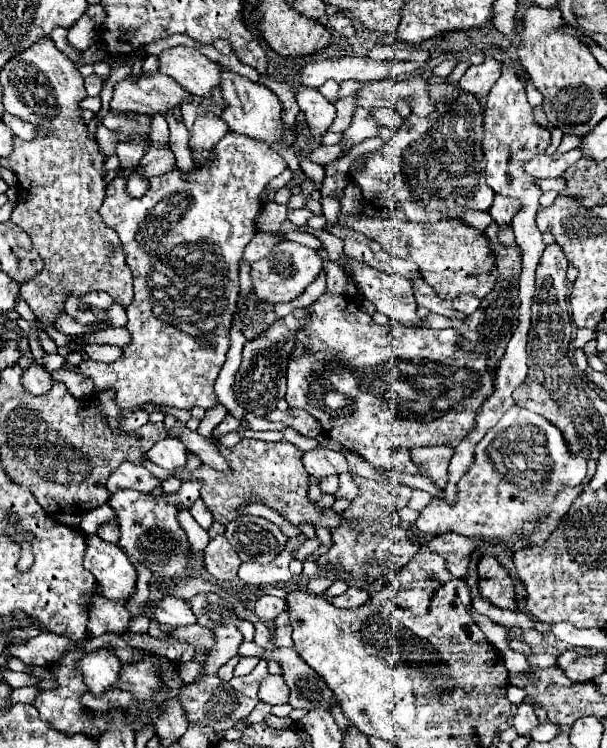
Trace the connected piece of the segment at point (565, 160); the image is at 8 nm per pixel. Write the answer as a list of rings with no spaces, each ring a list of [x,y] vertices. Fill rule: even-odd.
[[[572,148],[564,152],[560,158],[554,158],[550,154],[540,154],[532,162],[524,164],[524,170],[534,178],[558,178],[564,174],[564,170],[568,170],[568,166],[576,164],[580,158],[582,158],[580,148]]]

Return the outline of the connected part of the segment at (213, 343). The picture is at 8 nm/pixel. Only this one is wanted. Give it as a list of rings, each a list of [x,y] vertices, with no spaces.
[[[232,130],[216,144],[216,150],[212,150],[212,162],[208,162],[208,166],[200,166],[200,162],[194,162],[194,168],[188,172],[182,172],[178,166],[174,166],[168,174],[156,176],[148,180],[148,192],[140,198],[128,198],[126,193],[126,177],[115,177],[108,185],[104,206],[100,208],[100,216],[104,218],[104,222],[114,228],[120,236],[120,242],[124,246],[124,254],[126,254],[126,262],[128,268],[134,276],[134,300],[130,302],[130,306],[126,308],[128,312],[128,324],[126,330],[130,332],[132,340],[128,346],[122,348],[122,356],[116,362],[104,364],[104,362],[85,362],[84,360],[78,365],[66,364],[63,368],[82,374],[92,382],[96,390],[106,390],[106,388],[114,388],[116,390],[116,400],[120,410],[130,410],[136,408],[144,402],[156,402],[156,404],[168,404],[168,406],[176,406],[176,408],[186,408],[190,410],[192,406],[202,406],[202,408],[210,408],[218,402],[216,394],[214,394],[214,380],[218,378],[218,372],[226,360],[226,352],[230,348],[230,326],[232,326],[232,316],[236,312],[236,300],[238,300],[238,272],[240,272],[240,260],[242,260],[242,250],[244,246],[252,240],[252,236],[256,234],[256,214],[262,208],[260,202],[260,194],[264,192],[264,188],[268,186],[268,182],[272,178],[276,178],[282,170],[286,168],[286,160],[282,156],[278,156],[268,144],[256,142],[254,138],[244,138],[242,134],[232,134]]]

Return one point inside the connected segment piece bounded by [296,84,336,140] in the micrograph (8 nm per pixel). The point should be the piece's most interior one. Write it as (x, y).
(320, 113)

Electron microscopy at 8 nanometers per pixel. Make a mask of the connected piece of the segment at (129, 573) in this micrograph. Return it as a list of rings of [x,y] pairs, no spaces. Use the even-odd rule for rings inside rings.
[[[88,534],[84,568],[90,570],[104,586],[106,598],[120,600],[134,594],[136,568],[116,544],[106,542],[96,534]]]

